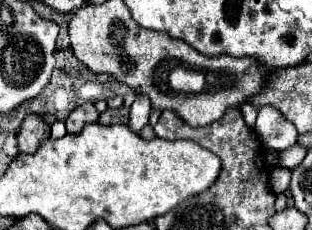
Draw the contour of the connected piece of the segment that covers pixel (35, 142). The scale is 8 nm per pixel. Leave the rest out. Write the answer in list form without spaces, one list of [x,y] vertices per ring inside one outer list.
[[[27,116],[21,126],[21,132],[17,134],[19,152],[21,154],[35,154],[35,150],[39,150],[39,146],[45,140],[49,140],[49,136],[51,136],[51,128],[43,118]]]

